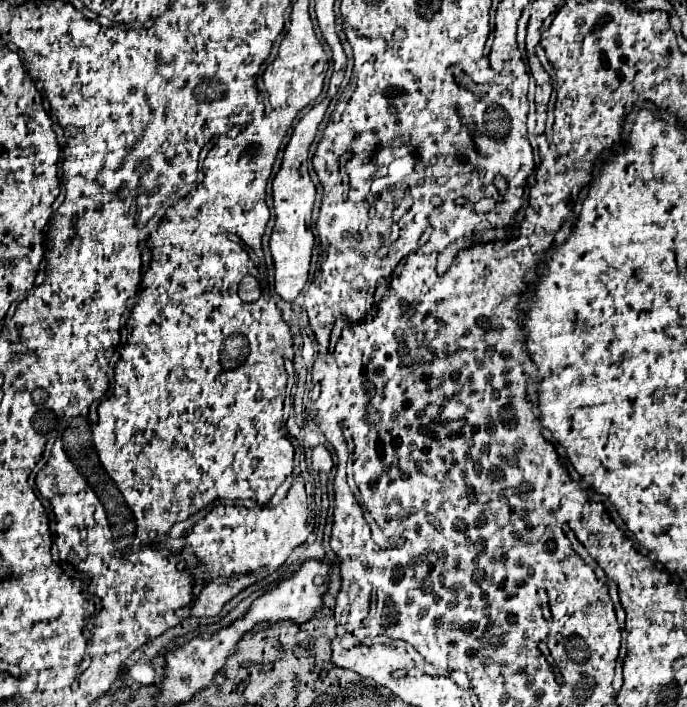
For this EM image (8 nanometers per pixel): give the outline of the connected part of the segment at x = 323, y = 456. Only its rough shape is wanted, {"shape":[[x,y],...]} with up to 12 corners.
{"shape":[[317,445],[313,449],[313,467],[329,473],[333,469],[331,453]]}

